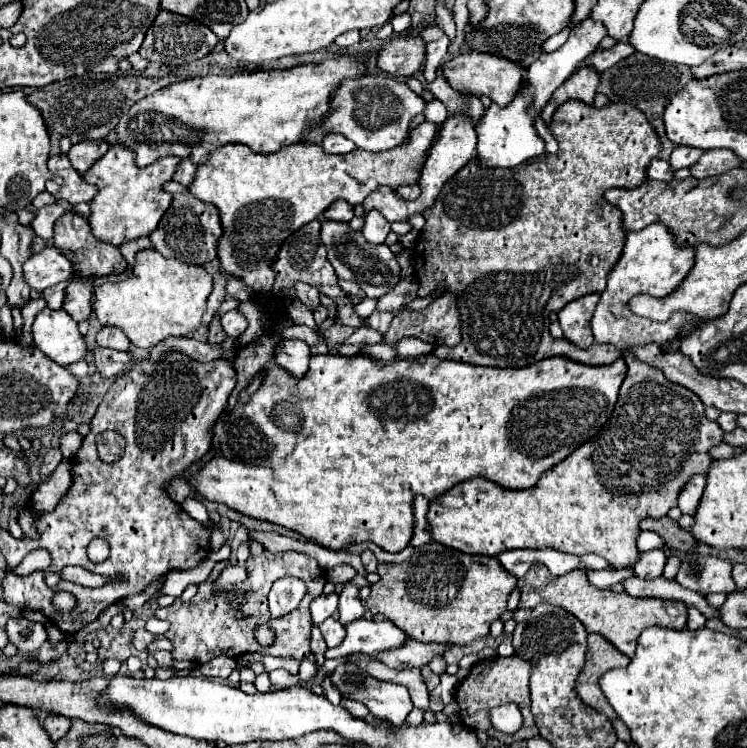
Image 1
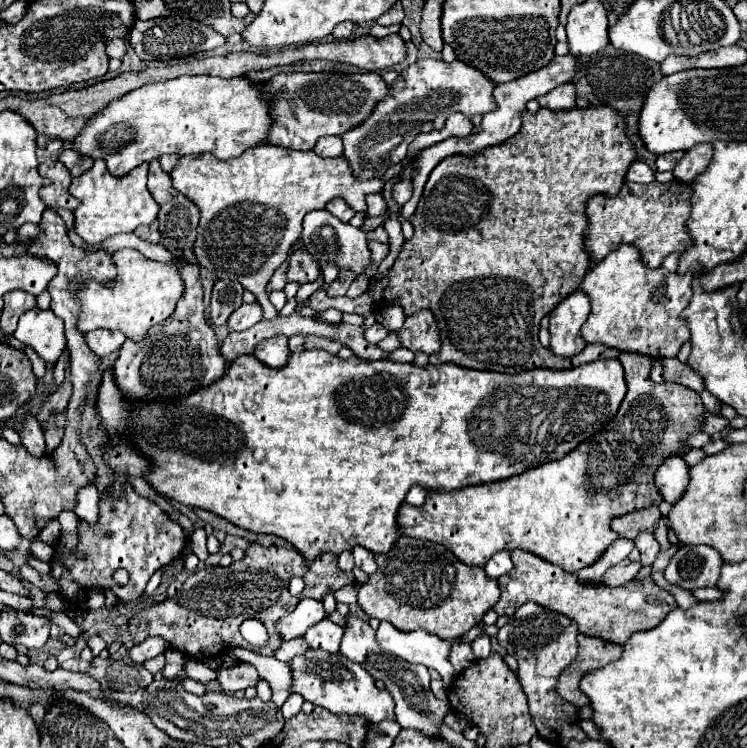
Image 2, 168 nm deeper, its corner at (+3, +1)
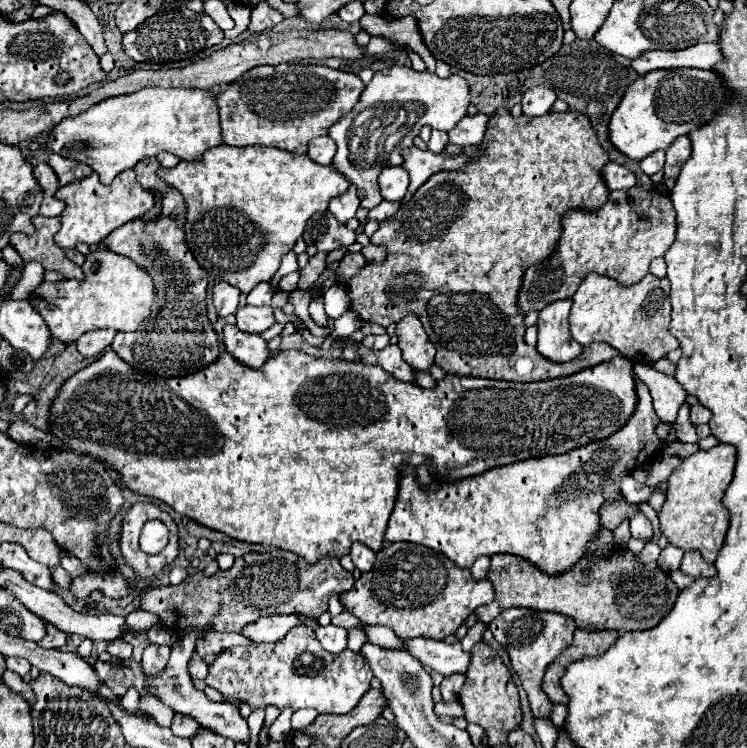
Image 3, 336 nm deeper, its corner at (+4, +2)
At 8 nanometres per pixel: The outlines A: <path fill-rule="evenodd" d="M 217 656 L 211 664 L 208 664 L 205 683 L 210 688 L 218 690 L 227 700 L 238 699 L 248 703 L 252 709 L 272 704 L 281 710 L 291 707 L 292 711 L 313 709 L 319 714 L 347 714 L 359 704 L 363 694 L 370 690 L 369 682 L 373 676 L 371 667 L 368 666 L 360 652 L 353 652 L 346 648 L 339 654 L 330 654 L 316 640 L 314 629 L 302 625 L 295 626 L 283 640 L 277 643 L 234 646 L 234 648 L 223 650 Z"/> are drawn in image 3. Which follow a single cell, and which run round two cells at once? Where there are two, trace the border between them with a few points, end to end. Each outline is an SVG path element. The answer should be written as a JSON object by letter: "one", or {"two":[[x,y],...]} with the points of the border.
{"A":"one"}

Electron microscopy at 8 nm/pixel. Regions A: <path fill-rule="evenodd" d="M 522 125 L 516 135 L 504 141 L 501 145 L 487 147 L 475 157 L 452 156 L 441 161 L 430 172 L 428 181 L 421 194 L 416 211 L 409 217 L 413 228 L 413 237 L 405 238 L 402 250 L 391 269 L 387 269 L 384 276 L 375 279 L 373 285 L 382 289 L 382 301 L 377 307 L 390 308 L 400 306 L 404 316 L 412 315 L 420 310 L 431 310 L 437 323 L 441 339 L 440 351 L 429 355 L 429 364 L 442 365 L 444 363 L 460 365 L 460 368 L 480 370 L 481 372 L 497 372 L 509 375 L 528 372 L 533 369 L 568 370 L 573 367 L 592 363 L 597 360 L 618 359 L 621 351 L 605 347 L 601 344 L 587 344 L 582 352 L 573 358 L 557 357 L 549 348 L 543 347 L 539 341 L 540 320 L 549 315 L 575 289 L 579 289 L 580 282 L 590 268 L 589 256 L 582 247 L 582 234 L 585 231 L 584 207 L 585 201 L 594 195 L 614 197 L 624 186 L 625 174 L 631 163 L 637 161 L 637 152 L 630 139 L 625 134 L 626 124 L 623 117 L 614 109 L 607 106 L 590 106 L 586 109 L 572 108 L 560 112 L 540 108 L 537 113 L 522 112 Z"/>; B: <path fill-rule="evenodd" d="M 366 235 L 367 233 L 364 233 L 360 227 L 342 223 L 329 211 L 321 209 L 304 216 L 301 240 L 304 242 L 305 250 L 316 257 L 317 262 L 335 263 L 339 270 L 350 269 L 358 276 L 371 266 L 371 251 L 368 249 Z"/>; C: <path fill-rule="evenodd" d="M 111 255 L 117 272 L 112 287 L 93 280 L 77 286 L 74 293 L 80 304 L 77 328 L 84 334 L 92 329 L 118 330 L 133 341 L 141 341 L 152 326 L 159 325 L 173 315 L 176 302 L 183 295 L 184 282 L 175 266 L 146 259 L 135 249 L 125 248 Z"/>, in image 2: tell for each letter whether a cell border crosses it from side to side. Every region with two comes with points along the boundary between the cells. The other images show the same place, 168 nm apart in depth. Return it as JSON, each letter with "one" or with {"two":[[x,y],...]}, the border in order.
{"A":"one","B":"one","C":"one"}

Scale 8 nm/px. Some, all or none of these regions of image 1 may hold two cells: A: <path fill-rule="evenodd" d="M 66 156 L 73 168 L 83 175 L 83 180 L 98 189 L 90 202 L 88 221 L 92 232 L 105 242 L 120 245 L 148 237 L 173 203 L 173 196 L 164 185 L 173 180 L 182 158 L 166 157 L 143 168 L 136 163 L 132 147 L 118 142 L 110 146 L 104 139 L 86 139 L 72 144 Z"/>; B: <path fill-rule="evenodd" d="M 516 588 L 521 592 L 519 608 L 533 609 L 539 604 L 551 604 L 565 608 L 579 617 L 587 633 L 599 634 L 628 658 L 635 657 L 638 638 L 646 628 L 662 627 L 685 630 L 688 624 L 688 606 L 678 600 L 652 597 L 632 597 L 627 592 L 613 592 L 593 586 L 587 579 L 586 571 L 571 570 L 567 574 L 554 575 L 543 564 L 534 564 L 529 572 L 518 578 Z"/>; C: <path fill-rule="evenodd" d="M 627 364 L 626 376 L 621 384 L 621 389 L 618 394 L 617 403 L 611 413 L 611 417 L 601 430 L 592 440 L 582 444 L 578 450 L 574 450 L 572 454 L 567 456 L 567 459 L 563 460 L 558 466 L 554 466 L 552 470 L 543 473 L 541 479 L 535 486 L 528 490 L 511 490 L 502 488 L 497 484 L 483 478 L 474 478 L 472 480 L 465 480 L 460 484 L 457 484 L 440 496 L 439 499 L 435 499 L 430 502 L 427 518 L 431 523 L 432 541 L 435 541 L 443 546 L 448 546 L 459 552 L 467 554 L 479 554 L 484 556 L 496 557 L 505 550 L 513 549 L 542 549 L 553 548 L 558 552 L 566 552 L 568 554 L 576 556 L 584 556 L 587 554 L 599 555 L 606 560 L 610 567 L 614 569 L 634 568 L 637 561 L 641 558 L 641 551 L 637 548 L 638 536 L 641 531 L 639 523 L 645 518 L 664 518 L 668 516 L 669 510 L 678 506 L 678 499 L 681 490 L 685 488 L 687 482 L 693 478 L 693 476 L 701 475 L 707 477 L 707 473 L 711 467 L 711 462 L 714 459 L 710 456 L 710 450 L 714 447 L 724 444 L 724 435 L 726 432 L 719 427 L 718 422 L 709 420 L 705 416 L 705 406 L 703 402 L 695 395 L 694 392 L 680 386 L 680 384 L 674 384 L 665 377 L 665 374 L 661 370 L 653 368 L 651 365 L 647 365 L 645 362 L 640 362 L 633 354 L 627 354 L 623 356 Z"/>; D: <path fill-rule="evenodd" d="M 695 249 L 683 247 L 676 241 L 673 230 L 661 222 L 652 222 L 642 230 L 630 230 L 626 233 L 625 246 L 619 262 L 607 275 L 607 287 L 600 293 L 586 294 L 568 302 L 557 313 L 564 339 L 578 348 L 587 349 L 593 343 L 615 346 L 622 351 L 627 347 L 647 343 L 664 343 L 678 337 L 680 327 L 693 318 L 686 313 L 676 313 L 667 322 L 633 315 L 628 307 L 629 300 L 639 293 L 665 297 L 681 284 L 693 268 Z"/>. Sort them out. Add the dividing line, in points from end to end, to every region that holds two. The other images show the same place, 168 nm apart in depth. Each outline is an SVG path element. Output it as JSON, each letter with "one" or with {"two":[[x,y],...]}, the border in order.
{"A":{"two":[[109,145],[106,151],[82,174]]},"B":"one","C":"one","D":{"two":[[600,293],[589,320],[589,327],[594,342]]}}

